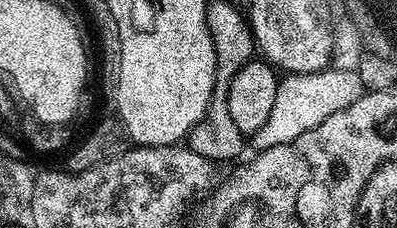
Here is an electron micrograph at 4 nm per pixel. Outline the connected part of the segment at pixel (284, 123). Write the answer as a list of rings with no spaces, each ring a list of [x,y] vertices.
[[[329,67],[318,73],[292,74],[280,81],[278,96],[275,97],[273,111],[266,118],[258,132],[250,136],[250,144],[255,151],[262,151],[277,142],[289,142],[297,139],[303,132],[322,124],[327,116],[340,112],[354,104],[366,92],[362,78],[354,68]]]

